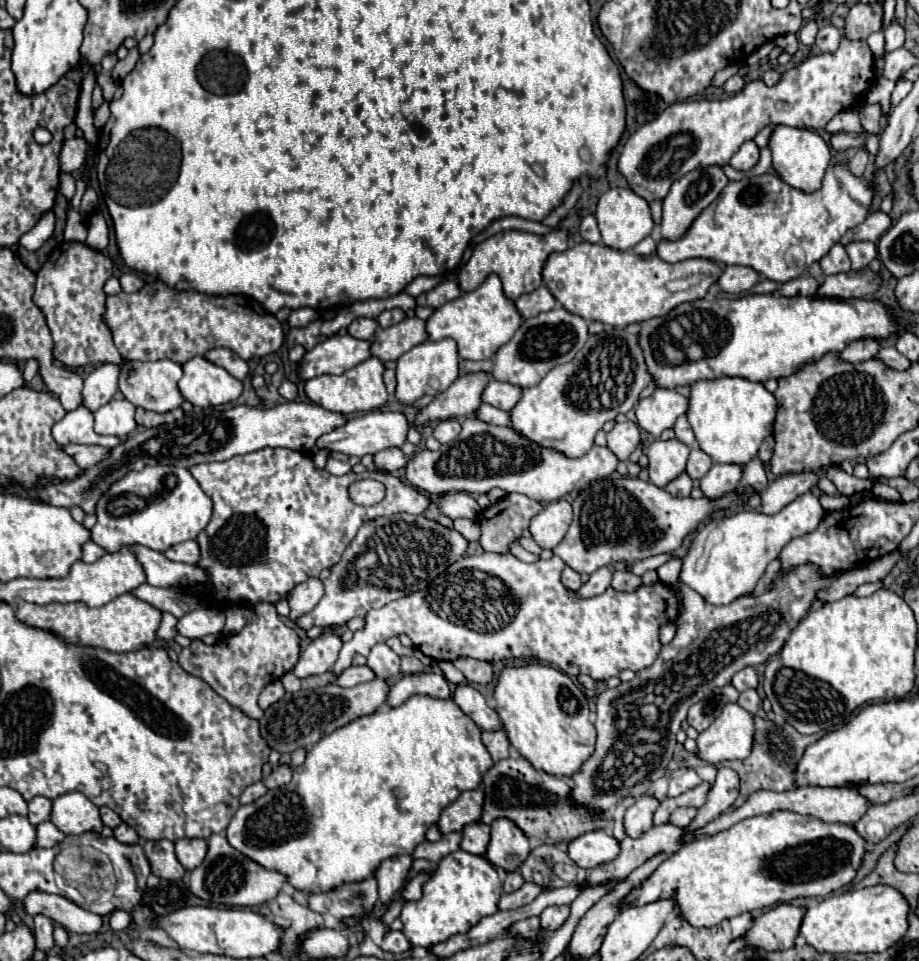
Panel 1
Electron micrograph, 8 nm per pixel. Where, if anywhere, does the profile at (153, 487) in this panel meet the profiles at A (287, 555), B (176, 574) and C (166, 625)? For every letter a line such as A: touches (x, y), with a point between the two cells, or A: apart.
A: touches (208, 495)
B: touches (145, 546)
C: apart

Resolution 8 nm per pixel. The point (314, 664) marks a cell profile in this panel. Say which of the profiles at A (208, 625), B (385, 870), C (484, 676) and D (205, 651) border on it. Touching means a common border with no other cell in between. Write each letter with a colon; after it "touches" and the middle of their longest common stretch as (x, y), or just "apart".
A: apart
B: apart
C: apart
D: touches (298, 657)

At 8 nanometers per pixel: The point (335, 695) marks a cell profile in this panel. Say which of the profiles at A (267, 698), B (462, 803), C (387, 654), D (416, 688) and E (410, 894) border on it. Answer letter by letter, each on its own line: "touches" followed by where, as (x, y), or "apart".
A: touches (275, 702)
B: apart
C: touches (383, 678)
D: touches (387, 693)
E: apart

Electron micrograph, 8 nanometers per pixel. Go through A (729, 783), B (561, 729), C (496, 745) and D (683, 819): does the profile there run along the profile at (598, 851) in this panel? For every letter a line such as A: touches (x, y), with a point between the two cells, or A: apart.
A: apart
B: apart
C: apart
D: apart

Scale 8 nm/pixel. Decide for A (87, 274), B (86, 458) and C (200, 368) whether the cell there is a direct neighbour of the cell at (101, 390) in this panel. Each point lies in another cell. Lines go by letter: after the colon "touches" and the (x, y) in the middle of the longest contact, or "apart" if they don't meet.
A: touches (108, 362)
B: apart
C: apart

